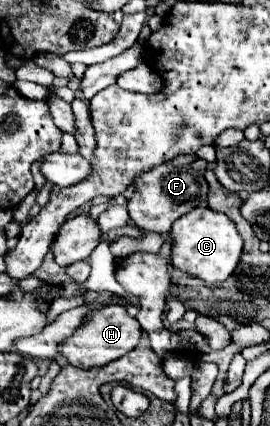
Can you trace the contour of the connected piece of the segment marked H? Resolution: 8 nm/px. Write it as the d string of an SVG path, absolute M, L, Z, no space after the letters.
M107 305L99 309L87 325L77 329L69 339L61 345L61 355L75 367L91 369L91 367L103 367L115 359L121 359L131 349L137 347L141 339L141 325L135 317L131 317L123 305Z

